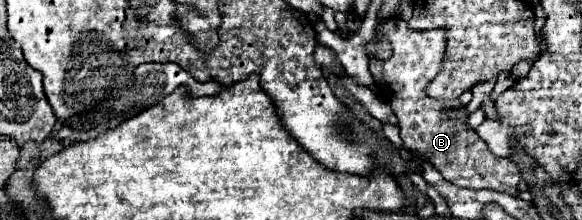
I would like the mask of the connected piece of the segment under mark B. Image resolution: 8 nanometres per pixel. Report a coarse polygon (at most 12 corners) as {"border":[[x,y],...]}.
{"border":[[388,19],[370,73],[408,151],[446,181],[518,195],[520,171],[436,101],[444,29]]}

